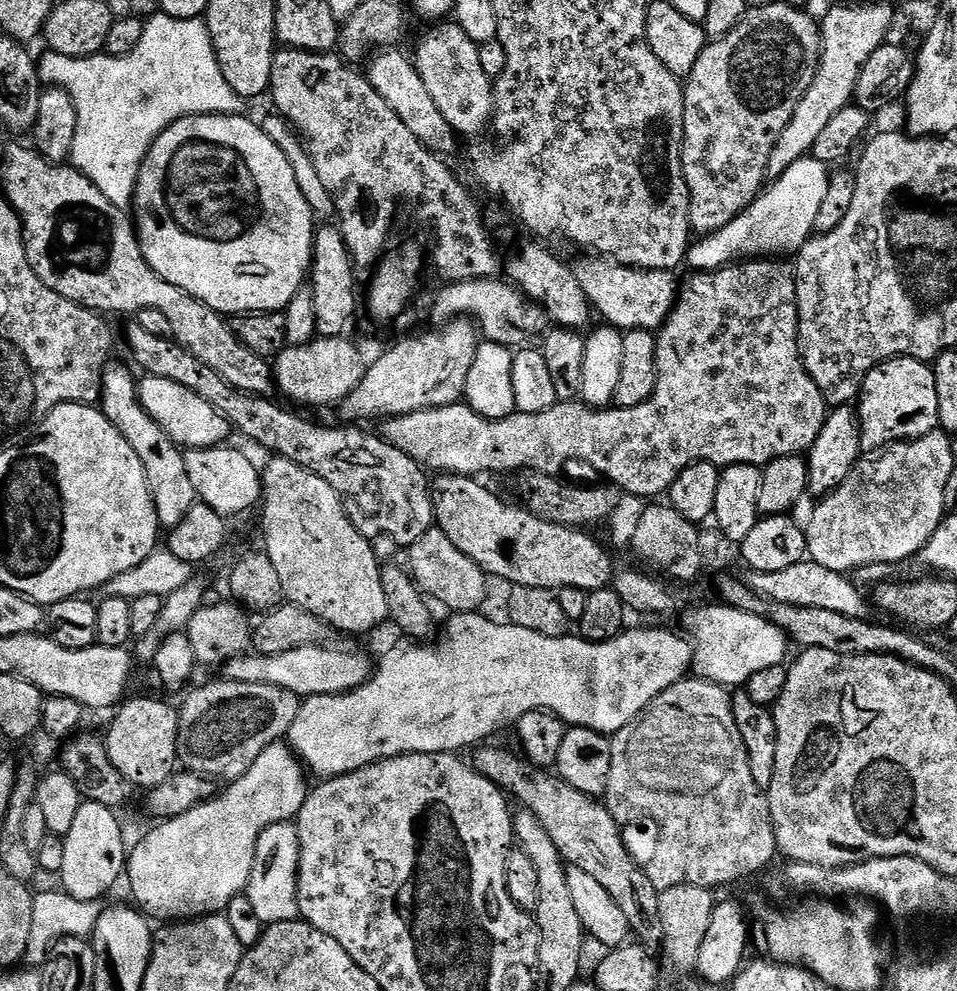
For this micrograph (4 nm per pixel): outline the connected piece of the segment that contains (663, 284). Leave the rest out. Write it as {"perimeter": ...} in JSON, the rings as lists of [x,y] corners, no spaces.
{"perimeter":[[[588,258],[574,264],[578,286],[586,294],[589,304],[598,313],[605,325],[627,330],[646,328],[659,330],[676,306],[678,280],[675,271],[645,270],[630,268],[627,264],[618,264],[608,258]]]}

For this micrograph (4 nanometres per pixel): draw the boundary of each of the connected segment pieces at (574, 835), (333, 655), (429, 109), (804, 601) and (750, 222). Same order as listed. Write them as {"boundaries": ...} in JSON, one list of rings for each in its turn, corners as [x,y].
{"boundaries":[[[[481,745],[473,751],[472,765],[476,772],[482,773],[511,797],[516,796],[522,803],[520,805],[534,813],[546,827],[565,863],[595,878],[623,911],[635,939],[648,951],[659,951],[664,941],[658,903],[660,893],[626,850],[620,827],[614,822],[607,805],[595,797],[582,794],[559,775],[528,764],[515,751],[512,753],[490,745]]],[[[320,644],[302,646],[286,650],[286,654],[262,656],[245,654],[227,661],[222,668],[223,679],[234,682],[254,682],[282,686],[295,696],[338,696],[352,692],[358,686],[368,683],[368,677],[374,671],[373,661],[368,661],[360,652],[343,652],[340,648],[324,648]]],[[[400,50],[377,51],[371,60],[372,65],[366,69],[366,75],[372,89],[386,98],[386,106],[390,106],[390,110],[394,110],[394,114],[398,114],[398,118],[406,122],[406,127],[414,133],[414,138],[421,140],[431,152],[437,154],[454,151],[456,140],[458,141],[457,133],[452,131],[452,124],[442,118],[442,110],[438,110],[434,98],[430,98],[426,82],[422,82],[415,63],[409,57],[407,60]]],[[[805,558],[794,566],[786,566],[786,570],[749,571],[747,575],[746,582],[749,586],[767,600],[782,602],[790,606],[810,606],[814,610],[838,610],[838,614],[846,614],[846,618],[869,619],[870,600],[865,593],[865,597],[860,593],[861,585],[856,582],[851,584],[845,573],[826,570],[826,566],[818,566],[810,558]]],[[[805,158],[794,162],[794,166],[790,166],[786,174],[775,177],[756,197],[756,201],[742,215],[734,218],[734,222],[689,243],[687,267],[713,272],[716,268],[749,258],[788,258],[799,252],[801,246],[814,235],[814,218],[818,218],[822,198],[826,198],[829,175],[829,165],[817,160]]]]}

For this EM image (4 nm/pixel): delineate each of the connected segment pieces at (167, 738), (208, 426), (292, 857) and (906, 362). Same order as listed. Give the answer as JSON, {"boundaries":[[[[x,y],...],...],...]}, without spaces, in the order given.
{"boundaries":[[[[140,696],[137,700],[125,699],[115,712],[116,717],[108,728],[106,743],[110,762],[114,762],[122,778],[126,778],[137,789],[144,788],[143,790],[151,790],[169,780],[178,768],[176,743],[179,711],[175,707],[171,708],[164,700]]],[[[147,374],[139,377],[136,389],[146,414],[150,414],[150,418],[154,418],[154,422],[158,422],[158,426],[162,426],[162,430],[166,430],[166,434],[175,444],[179,444],[181,449],[214,448],[227,441],[224,439],[228,432],[230,433],[228,420],[222,418],[222,414],[218,414],[218,410],[214,410],[210,402],[198,398],[194,390],[186,390],[186,386],[170,382],[170,378]]],[[[279,823],[261,830],[257,838],[253,869],[246,894],[264,925],[277,924],[283,920],[295,920],[300,916],[298,902],[298,866],[300,865],[300,839],[295,823]]],[[[901,356],[878,365],[864,380],[858,397],[860,447],[865,453],[875,454],[890,444],[917,440],[937,431],[938,386],[935,371],[925,361]]]]}

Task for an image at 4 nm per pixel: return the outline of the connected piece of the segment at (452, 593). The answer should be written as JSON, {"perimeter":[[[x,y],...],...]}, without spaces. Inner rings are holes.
{"perimeter":[[[430,527],[422,538],[418,538],[407,549],[406,554],[407,571],[429,601],[437,600],[438,603],[445,604],[449,613],[480,612],[483,609],[484,599],[488,596],[489,577],[473,560],[466,558],[466,554],[462,554],[462,550],[458,550],[450,538],[446,538],[441,528]]]}

